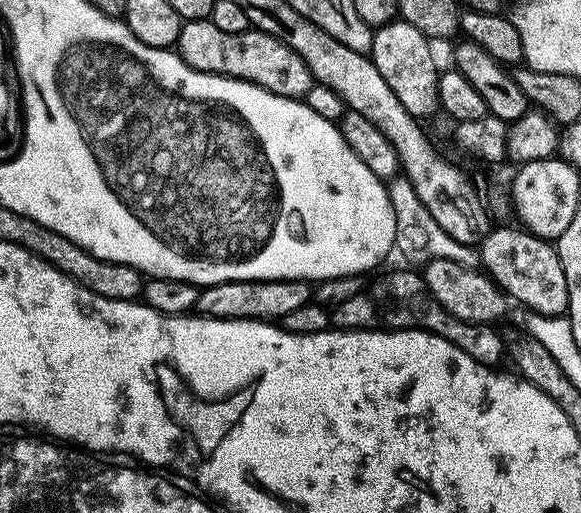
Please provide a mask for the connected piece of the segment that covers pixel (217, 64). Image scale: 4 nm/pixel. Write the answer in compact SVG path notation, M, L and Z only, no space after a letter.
M209 18L183 22L176 43L176 52L193 70L209 74L223 74L225 78L239 78L251 82L276 96L286 98L286 50L288 44L253 28L237 34L216 28Z

